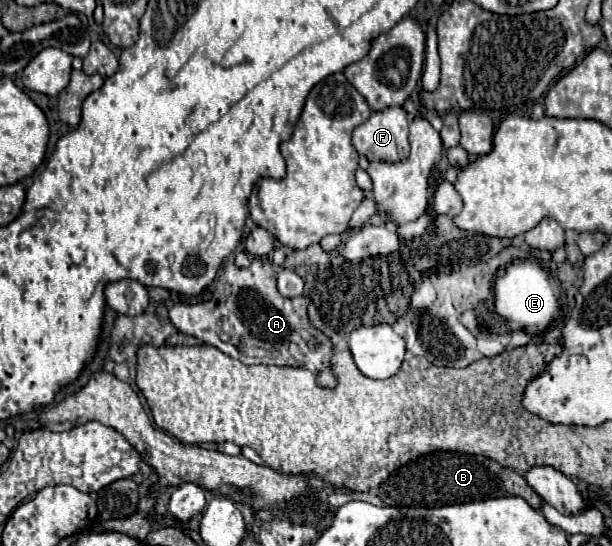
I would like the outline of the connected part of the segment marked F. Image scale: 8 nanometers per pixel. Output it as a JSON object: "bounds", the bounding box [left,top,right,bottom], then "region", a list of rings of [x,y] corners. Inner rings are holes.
{"bounds":[352,106,408,160],"region":[[[390,106],[354,128],[352,144],[368,160],[402,160],[408,154],[408,114],[402,106]]]}

